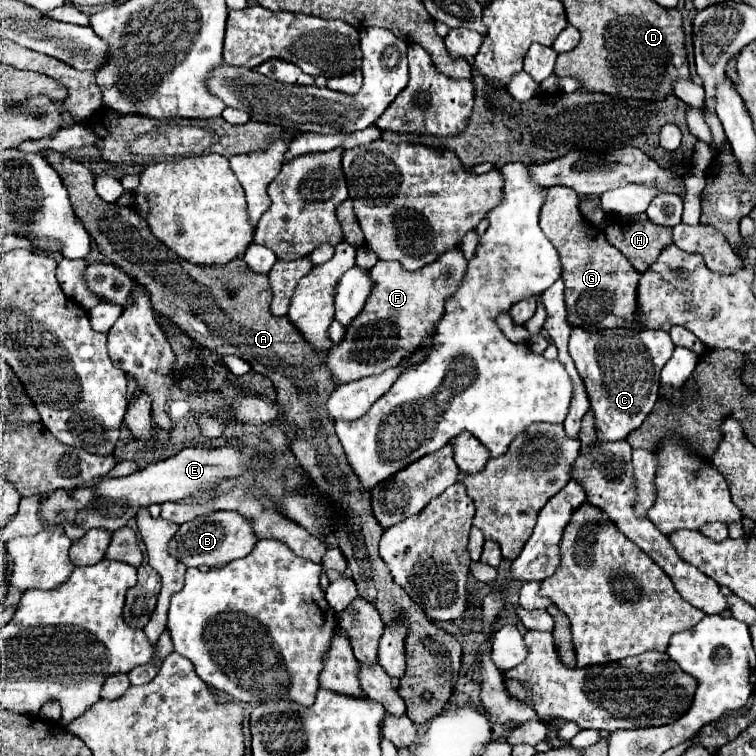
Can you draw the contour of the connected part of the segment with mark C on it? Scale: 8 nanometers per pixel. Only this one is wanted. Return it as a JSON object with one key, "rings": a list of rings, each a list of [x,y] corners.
{"rings":[[[573,328],[571,330],[571,338],[569,338],[569,352],[571,352],[571,358],[573,358],[573,362],[575,362],[575,366],[577,366],[577,370],[579,370],[579,376],[583,378],[583,384],[585,384],[585,390],[587,390],[587,396],[589,396],[589,402],[591,402],[591,410],[593,410],[593,414],[595,414],[595,426],[597,426],[597,442],[593,444],[593,446],[597,446],[597,444],[603,444],[603,442],[615,442],[615,440],[625,440],[627,436],[629,436],[629,432],[633,432],[635,428],[639,428],[641,424],[643,424],[643,420],[651,414],[651,410],[653,410],[653,406],[655,406],[655,402],[657,402],[657,398],[659,398],[659,374],[661,374],[661,368],[667,364],[667,360],[671,358],[671,354],[673,354],[673,350],[675,350],[675,344],[671,342],[671,338],[669,338],[669,334],[665,332],[665,330],[631,330],[631,328],[615,328],[615,330],[603,330],[603,334],[595,334],[595,332],[587,332],[587,330],[583,330],[583,328]]]}

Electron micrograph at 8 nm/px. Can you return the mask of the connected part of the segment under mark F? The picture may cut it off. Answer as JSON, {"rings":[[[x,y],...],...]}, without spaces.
{"rings":[[[461,248],[443,252],[443,256],[433,264],[415,272],[407,272],[397,262],[379,260],[371,268],[375,288],[363,312],[347,326],[343,342],[333,346],[327,356],[327,366],[337,384],[381,374],[409,358],[425,338],[433,336],[435,324],[443,316],[445,300],[457,290],[465,268],[467,260]]]}

